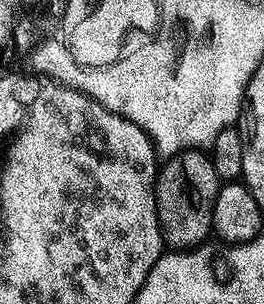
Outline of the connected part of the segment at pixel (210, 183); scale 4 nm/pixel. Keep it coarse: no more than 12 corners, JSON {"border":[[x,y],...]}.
{"border":[[178,151],[158,168],[164,244],[194,249],[213,231],[221,186],[210,154]]}

